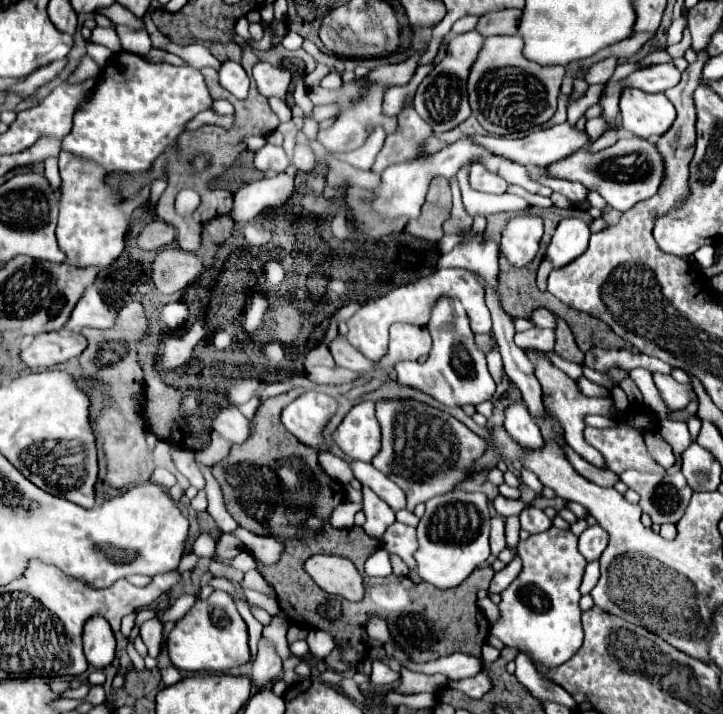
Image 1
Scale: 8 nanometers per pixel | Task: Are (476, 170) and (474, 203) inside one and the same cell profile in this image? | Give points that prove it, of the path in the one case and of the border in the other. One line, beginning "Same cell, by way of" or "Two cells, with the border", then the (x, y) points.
Two cells, with the border (468, 168), (468, 182), (469, 185), (475, 191), (497, 195), (506, 193)

